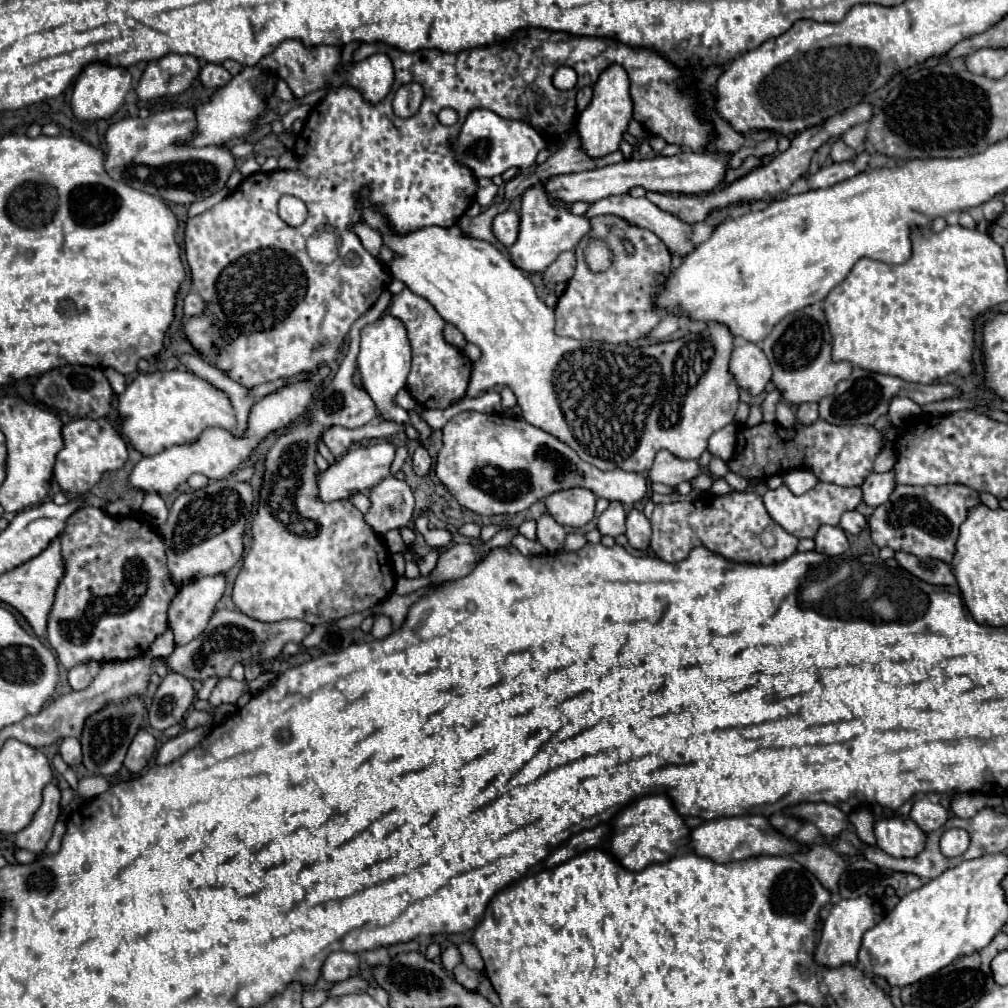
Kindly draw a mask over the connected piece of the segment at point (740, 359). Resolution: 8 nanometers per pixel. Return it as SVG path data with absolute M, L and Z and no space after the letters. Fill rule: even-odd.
M744 344L734 348L730 358L730 374L736 384L750 394L760 394L772 378L772 368L758 344Z

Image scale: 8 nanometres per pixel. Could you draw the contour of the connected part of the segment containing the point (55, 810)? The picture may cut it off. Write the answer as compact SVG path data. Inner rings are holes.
M48 784L42 792L42 806L38 808L30 826L12 836L14 846L24 850L44 850L52 836L58 814L60 814L60 788L56 784Z

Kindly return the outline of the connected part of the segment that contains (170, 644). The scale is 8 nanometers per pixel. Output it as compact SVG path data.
M166 630L162 636L158 636L158 640L152 644L152 648L150 648L150 654L152 656L156 656L156 658L160 658L160 656L168 656L172 650L174 650L174 634L172 634L172 630Z

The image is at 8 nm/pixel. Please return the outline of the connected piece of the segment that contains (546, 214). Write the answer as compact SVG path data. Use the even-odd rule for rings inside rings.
M538 182L534 186L530 186L524 194L522 194L522 210L520 210L520 234L516 244L508 250L512 256L512 262L526 270L526 272L544 272L556 258L560 252L566 250L574 250L578 246L578 242L590 232L590 218L586 216L574 216L570 212L570 208L560 202L554 200L546 194L544 190L544 182Z

